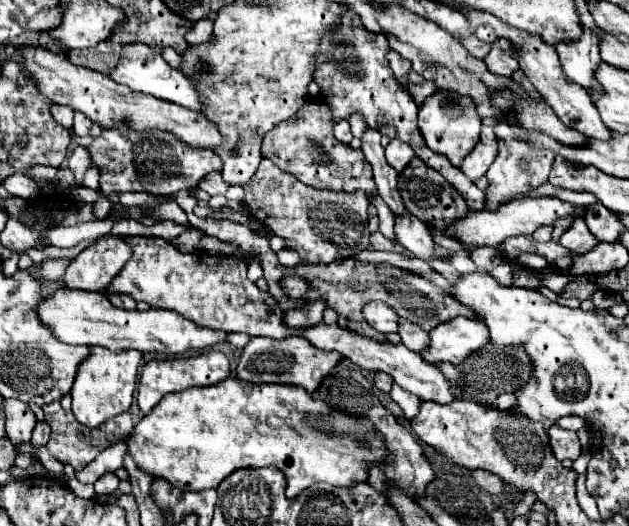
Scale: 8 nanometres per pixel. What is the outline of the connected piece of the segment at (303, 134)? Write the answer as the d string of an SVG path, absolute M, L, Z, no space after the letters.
M309 102L301 112L297 112L295 118L289 118L281 122L273 132L267 132L263 138L263 156L271 158L283 172L293 174L297 180L301 180L307 186L313 188L327 188L327 190L345 190L345 192L357 192L363 190L371 204L379 212L379 230L385 238L393 240L393 224L395 216L389 210L389 206L377 196L377 186L373 184L373 170L369 168L369 162L365 160L363 152L355 152L347 144L339 142L333 136L335 120L329 112L329 106L325 102Z

